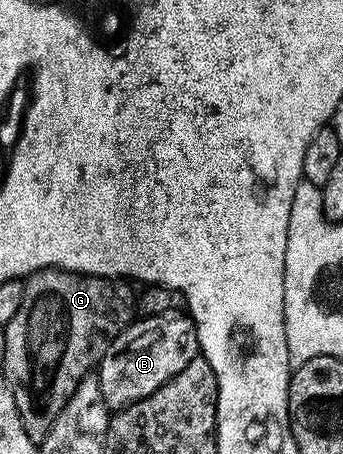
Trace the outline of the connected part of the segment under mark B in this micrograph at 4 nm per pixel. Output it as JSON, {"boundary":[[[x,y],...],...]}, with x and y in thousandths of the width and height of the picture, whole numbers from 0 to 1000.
{"boundary":[[[539,689],[437,694],[402,700],[359,722],[347,742],[324,751],[289,802],[289,833],[300,883],[321,901],[350,901],[452,866],[522,813],[545,813],[560,791],[577,789],[574,718]]]}

